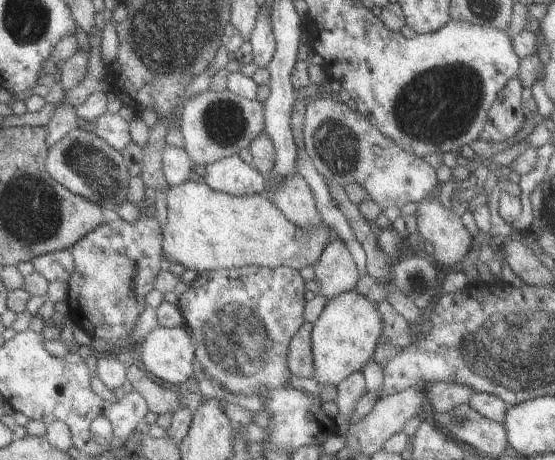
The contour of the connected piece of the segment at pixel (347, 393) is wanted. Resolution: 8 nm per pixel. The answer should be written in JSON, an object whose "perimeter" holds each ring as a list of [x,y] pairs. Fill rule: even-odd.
{"perimeter":[[[361,370],[349,374],[344,380],[341,380],[336,386],[336,398],[334,403],[337,406],[337,414],[333,418],[337,426],[337,433],[343,437],[350,422],[350,414],[354,410],[354,404],[366,392],[364,390],[365,382]]]}

